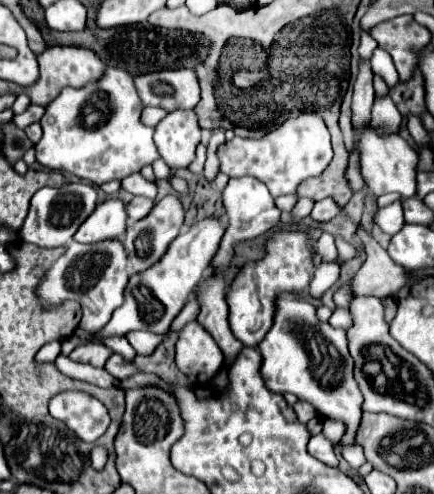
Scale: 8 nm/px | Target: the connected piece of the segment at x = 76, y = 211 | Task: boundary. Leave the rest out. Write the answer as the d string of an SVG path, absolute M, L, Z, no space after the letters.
M71 182L71 184L63 184L61 188L41 188L31 198L31 208L19 232L19 238L23 242L29 242L41 248L65 246L73 238L77 228L85 222L85 218L95 210L95 206L97 206L97 192L89 184Z

